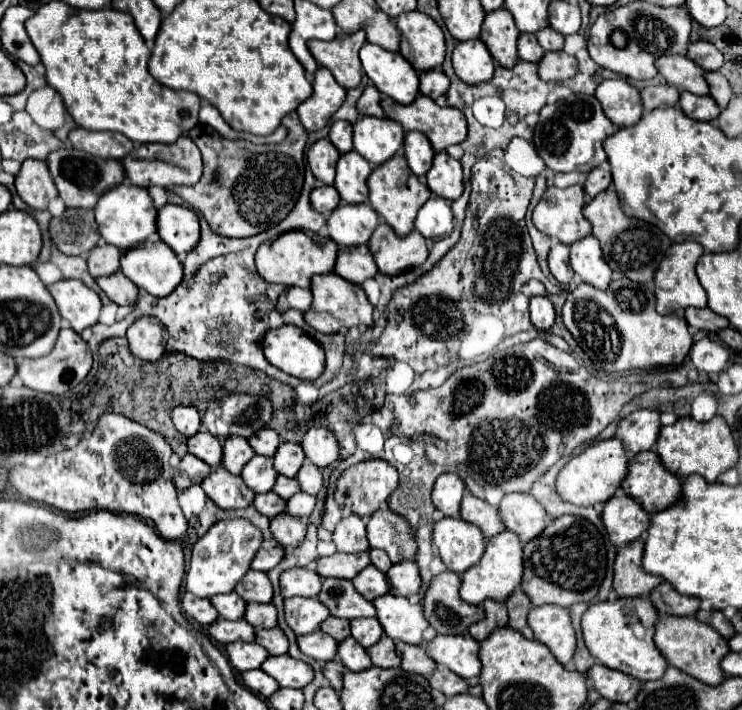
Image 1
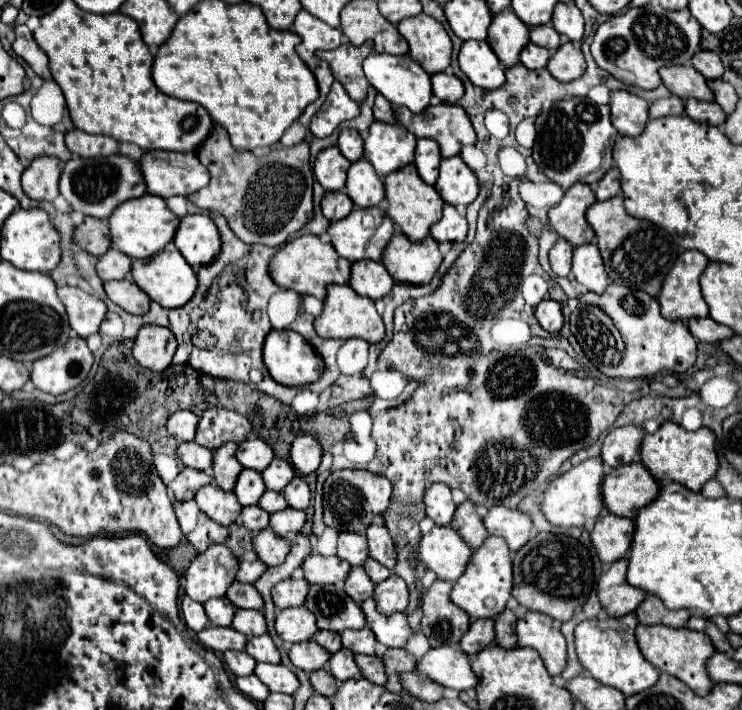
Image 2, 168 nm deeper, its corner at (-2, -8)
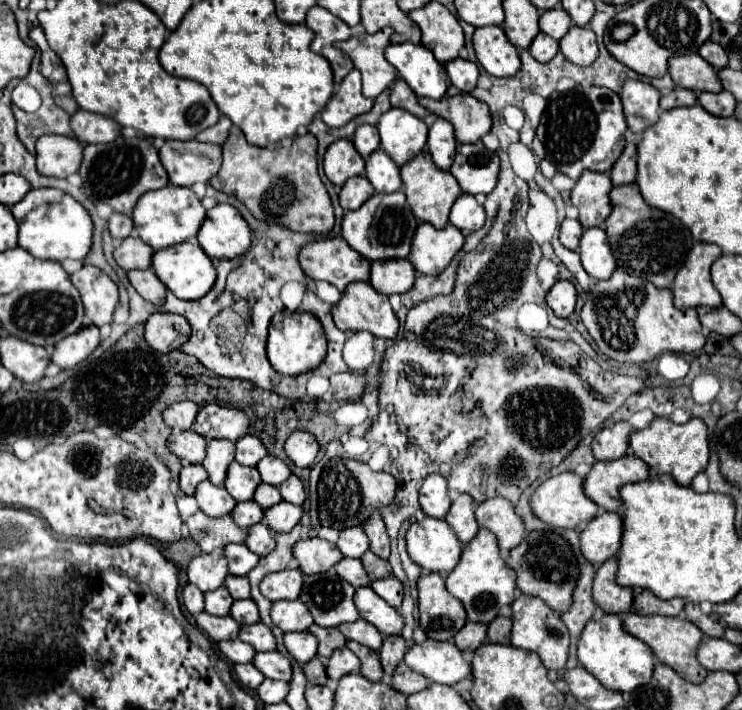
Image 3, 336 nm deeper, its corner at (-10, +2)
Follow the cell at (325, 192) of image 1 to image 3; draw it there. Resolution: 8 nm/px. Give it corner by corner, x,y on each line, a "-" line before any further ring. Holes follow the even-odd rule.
356,176
342,186
340,204
344,210
358,210
372,194
374,194
374,188
370,180
366,176

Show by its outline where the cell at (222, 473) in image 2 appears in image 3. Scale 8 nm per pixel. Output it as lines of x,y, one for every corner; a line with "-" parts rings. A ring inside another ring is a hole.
210,440
206,444
206,458
202,466
208,472
208,480
216,486
224,484
226,468
234,460
234,442
230,440

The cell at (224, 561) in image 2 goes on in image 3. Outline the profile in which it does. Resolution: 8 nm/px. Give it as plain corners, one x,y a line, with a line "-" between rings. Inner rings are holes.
222,552
212,554
200,554
196,556
186,570
188,582
192,582
202,592
216,590
224,584
224,578
228,576
228,564

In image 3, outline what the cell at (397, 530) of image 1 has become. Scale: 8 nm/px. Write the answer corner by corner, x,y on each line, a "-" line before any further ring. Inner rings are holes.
372,512
372,516
366,520
364,532
366,532
368,540
370,540
370,550
376,556
380,556
382,560
388,560
388,556
390,556
390,540
388,540
386,526
384,526
378,512

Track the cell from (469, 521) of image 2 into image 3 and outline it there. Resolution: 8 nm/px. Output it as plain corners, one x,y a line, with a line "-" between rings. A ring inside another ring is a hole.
460,494
450,506
446,514
446,522
456,532
462,544
472,540
478,532
478,524
474,518
474,500
468,494

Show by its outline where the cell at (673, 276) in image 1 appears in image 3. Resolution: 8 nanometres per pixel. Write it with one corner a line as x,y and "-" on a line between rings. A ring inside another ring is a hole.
698,242
692,246
688,260
682,264
672,284
676,308
718,308
722,304
722,298
710,280
710,266
720,254
722,250
716,244

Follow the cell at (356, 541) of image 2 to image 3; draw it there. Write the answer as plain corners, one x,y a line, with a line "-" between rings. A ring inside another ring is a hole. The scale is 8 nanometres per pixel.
360,526
344,528
340,532
336,546
346,558
360,558
368,550
368,538

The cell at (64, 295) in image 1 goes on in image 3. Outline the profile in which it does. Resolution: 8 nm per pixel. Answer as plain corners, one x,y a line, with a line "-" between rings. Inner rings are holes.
86,264
72,274
72,284
78,288
86,316
92,320
92,324
112,324
114,310
120,300
116,282
100,268

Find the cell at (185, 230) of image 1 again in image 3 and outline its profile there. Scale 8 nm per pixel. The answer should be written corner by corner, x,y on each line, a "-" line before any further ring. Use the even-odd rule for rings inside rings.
218,204
208,210
206,222
196,238
210,258
236,258
246,254
252,246
248,222
230,204

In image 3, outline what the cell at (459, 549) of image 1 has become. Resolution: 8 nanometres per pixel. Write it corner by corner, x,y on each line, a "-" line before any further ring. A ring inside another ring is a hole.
438,518
412,522
406,530
406,550
414,564
428,572
448,574
460,560
462,546
452,528

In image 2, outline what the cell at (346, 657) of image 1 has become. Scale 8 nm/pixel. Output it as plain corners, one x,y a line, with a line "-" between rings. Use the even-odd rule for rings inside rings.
344,648
338,650
336,654
332,654
332,658
330,658
330,672
340,682
360,676
360,668
356,666
354,654
350,650
344,650

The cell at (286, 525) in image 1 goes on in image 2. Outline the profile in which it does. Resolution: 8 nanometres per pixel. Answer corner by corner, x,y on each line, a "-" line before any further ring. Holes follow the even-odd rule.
264,528
254,538
254,548
258,558
268,566
280,566
288,556
288,540
276,536
272,528

